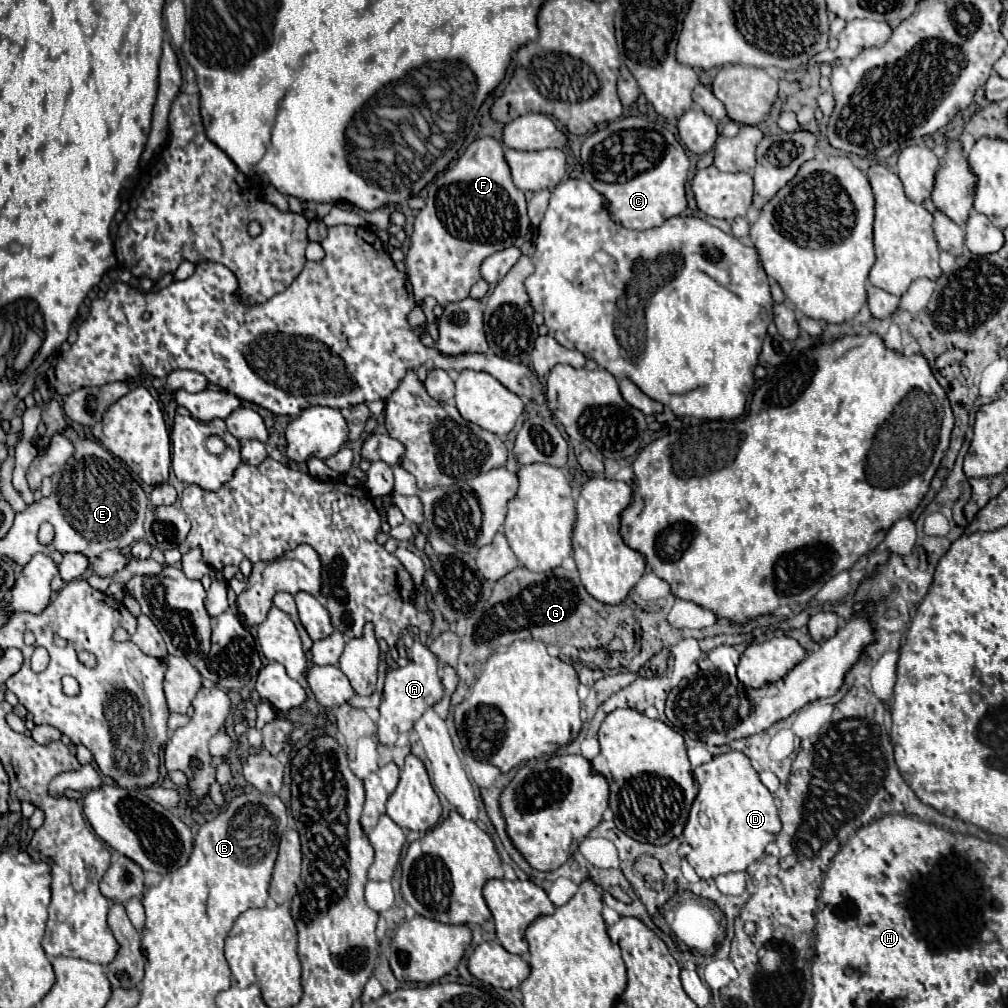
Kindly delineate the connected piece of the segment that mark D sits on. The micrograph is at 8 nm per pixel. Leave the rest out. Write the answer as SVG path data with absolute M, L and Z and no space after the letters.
M741 751L717 755L709 763L695 767L695 779L699 783L699 793L683 831L685 843L691 845L691 853L687 855L689 865L701 879L747 871L747 867L765 853L765 847L775 841L781 831L773 795L761 783L749 757Z

